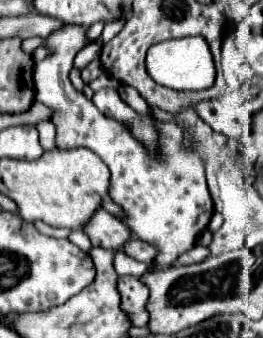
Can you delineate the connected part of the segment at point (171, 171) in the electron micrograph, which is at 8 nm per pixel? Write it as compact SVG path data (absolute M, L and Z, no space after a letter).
M62 26L46 38L44 46L50 50L50 56L34 66L36 100L56 112L52 122L56 124L56 144L60 150L88 148L110 168L108 194L122 208L122 222L130 228L132 236L158 250L152 264L160 268L172 266L180 254L194 248L214 212L204 176L203 155L182 146L182 130L178 126L160 122L162 160L154 160L124 124L106 118L92 100L74 90L68 74L78 50L90 44L86 32L88 28L84 26Z

